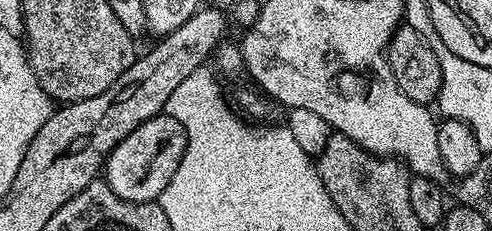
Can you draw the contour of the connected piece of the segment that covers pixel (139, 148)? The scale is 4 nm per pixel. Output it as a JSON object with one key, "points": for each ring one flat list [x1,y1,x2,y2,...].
{"points":[[156,116,135,126,135,130,131,130,115,150,111,150,105,160,103,179,115,194,119,194,119,198,136,204,152,204,160,201,163,190,167,190,167,182,175,178,183,150,187,150,187,134,183,126,170,116]]}

